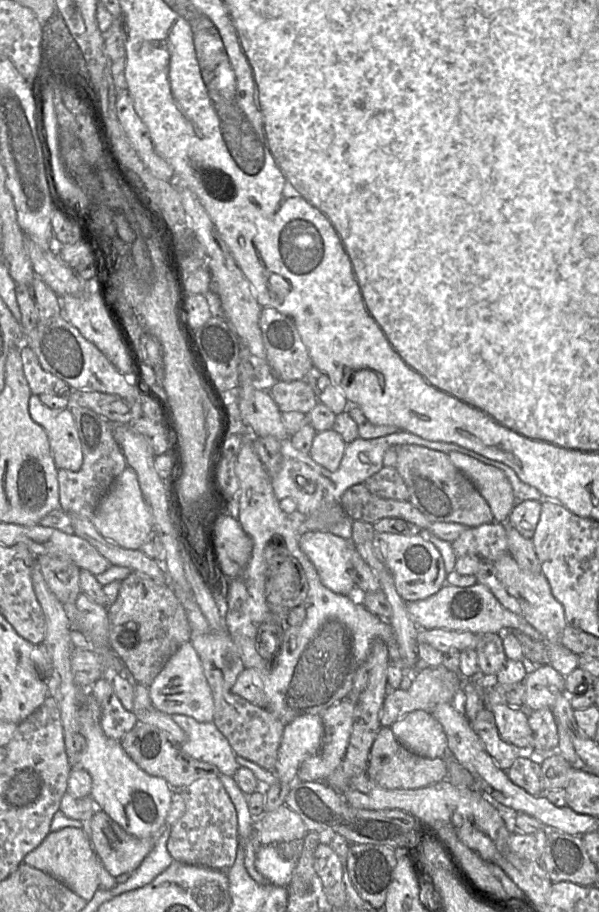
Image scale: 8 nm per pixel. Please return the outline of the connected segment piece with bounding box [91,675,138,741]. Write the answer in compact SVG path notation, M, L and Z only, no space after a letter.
M109 675L99 678L92 685L91 693L101 707L101 727L105 735L120 741L138 722L136 715L123 707Z

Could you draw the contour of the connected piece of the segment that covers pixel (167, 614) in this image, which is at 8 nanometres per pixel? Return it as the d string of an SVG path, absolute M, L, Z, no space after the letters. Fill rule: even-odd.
M132 571L121 581L118 596L108 606L109 641L134 683L150 686L168 660L193 637L182 602L169 582L156 582L149 575Z

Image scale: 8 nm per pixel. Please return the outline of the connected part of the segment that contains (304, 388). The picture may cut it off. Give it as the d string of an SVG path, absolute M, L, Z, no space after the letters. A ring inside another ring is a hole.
M305 380L276 381L269 394L281 412L299 411L307 415L319 402Z

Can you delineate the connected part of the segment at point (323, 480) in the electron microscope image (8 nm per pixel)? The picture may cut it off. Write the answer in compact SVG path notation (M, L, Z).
M398 431L396 433L374 439L363 439L358 437L353 442L347 444L344 456L339 468L331 472L317 464L310 454L303 453L291 444L290 438L280 440L282 462L279 471L271 477L272 488L278 500L291 497L297 502L297 510L302 514L310 514L315 511L323 501L336 501L340 503L343 493L356 484L363 484L369 477L380 471L383 467L383 456L385 451L392 446L399 445L418 445L432 450L440 451L445 454L459 452L469 455L484 464L492 465L500 469L509 479L517 501L535 500L540 503L552 501L544 496L539 490L523 482L513 469L502 462L484 457L472 450L464 448L454 443L429 441L416 436L410 432Z

